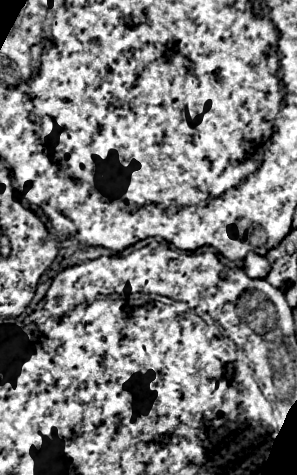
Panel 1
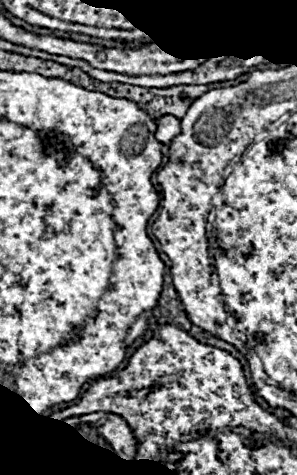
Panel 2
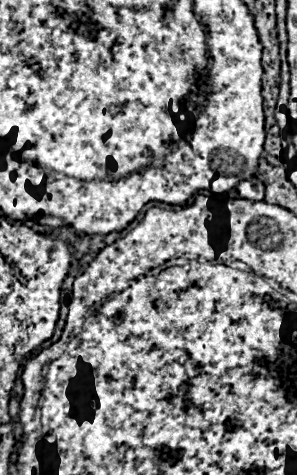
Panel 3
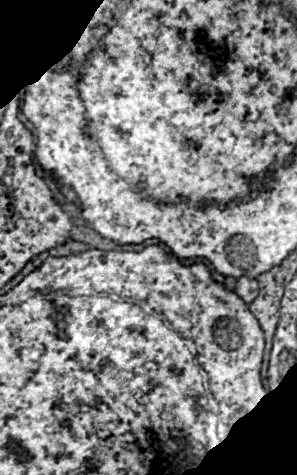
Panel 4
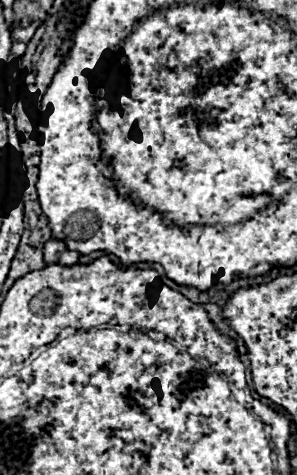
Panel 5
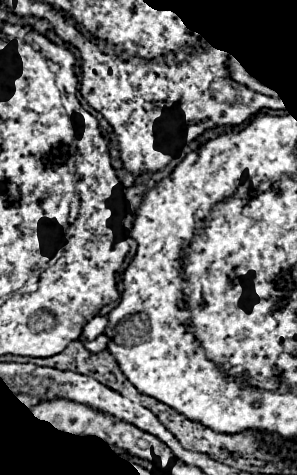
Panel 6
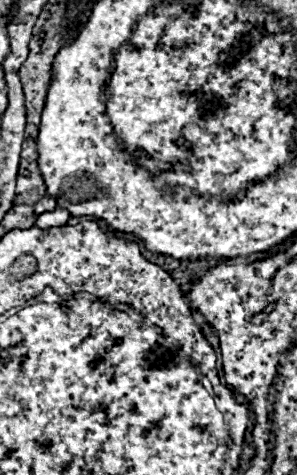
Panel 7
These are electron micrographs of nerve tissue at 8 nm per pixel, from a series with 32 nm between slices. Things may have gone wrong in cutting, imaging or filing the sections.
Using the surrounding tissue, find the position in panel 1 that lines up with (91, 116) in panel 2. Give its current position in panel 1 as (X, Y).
(275, 191)

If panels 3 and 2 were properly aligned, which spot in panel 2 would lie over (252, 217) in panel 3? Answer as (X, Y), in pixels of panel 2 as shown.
(193, 136)

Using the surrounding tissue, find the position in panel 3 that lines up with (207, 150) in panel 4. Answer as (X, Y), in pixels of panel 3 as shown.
(135, 101)

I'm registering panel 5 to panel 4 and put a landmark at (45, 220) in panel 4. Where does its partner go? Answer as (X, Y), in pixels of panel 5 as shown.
(259, 309)

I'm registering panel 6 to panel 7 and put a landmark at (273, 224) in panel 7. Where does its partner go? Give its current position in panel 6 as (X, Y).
(230, 155)

